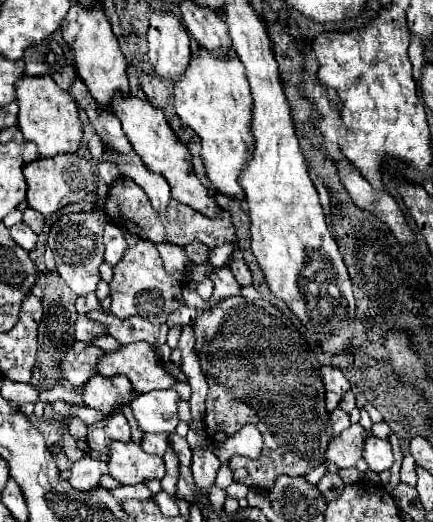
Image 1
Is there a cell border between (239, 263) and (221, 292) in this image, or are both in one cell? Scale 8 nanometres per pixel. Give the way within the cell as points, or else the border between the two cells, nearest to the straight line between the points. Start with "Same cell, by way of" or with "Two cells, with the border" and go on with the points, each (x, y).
Two cells, with the border (228, 265), (228, 267), (231, 269), (231, 272), (233, 272), (233, 274), (235, 275), (237, 282), (244, 289)

